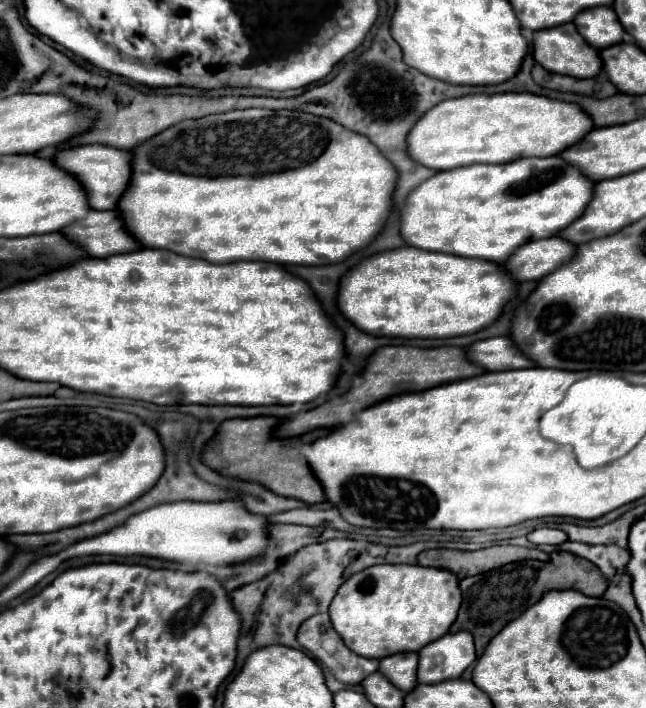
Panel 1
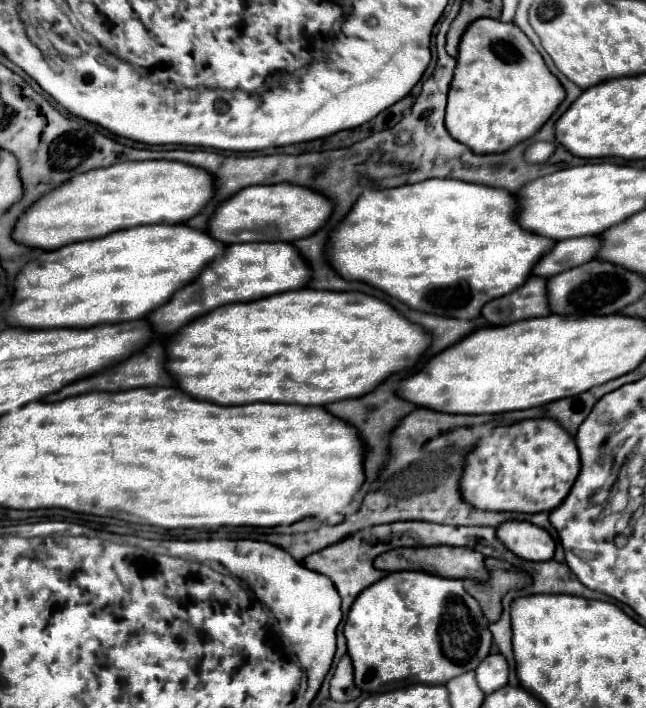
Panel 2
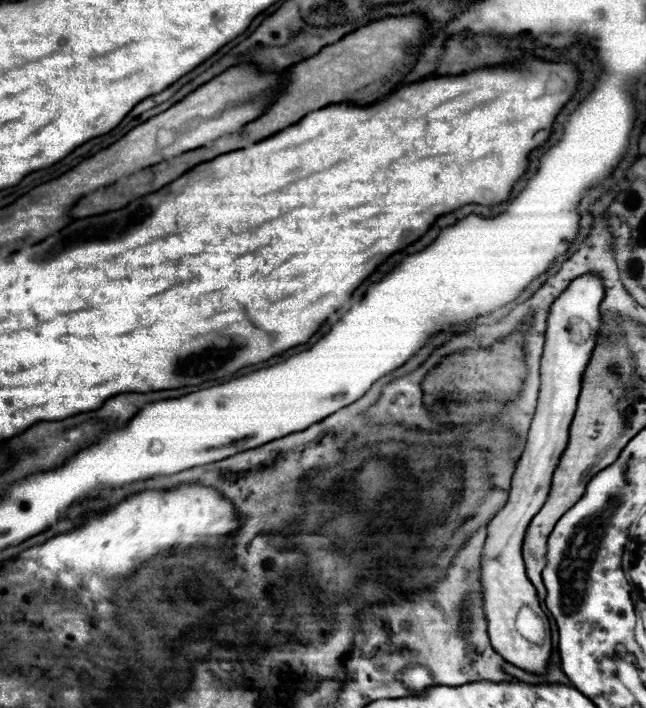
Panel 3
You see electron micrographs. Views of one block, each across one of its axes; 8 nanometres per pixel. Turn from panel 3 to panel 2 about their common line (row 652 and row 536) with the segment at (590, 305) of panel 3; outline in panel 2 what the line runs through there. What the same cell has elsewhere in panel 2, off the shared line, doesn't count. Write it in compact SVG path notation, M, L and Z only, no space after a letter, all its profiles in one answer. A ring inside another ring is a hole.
M504 522L498 528L498 538L508 550L525 560L547 561L553 558L556 550L550 534L528 522Z

